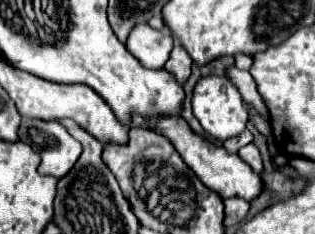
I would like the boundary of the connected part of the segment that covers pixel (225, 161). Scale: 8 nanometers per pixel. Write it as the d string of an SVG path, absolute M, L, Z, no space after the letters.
M157 117L155 123L155 131L163 137L167 137L173 147L179 151L179 155L183 157L183 161L195 171L195 175L213 191L217 191L223 199L227 197L243 197L247 201L257 199L257 195L263 193L263 181L259 179L259 175L255 171L251 171L251 167L247 167L247 163L243 163L243 159L239 159L239 155L231 155L227 153L223 147L195 135L191 131L191 127L187 125L185 119L175 119L175 117Z

